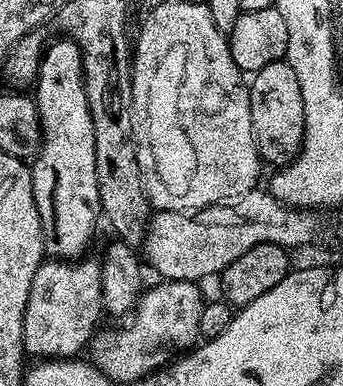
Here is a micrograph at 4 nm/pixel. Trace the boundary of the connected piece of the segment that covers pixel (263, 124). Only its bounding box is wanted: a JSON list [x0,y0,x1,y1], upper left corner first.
[248,61,305,166]

